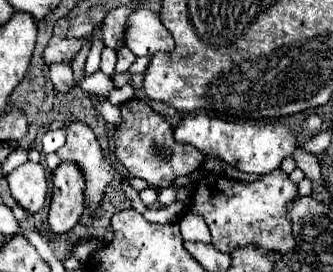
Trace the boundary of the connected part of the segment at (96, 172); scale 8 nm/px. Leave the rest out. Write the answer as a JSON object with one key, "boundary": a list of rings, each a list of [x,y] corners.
{"boundary":[[[82,121],[70,123],[66,129],[66,143],[56,153],[62,161],[74,161],[82,169],[88,179],[88,187],[84,191],[86,207],[96,211],[106,187],[114,181],[114,171],[106,163],[94,131]]]}

